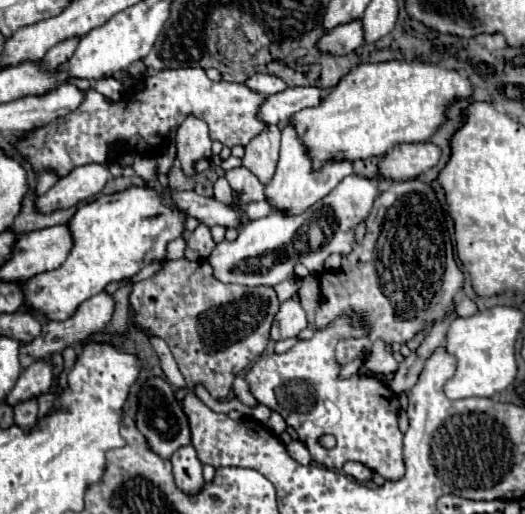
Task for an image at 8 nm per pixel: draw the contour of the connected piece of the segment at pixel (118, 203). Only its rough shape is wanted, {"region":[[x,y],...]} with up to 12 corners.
{"region":[[148,186],[78,208],[68,258],[24,306],[68,320],[110,282],[164,260],[182,212]]}

